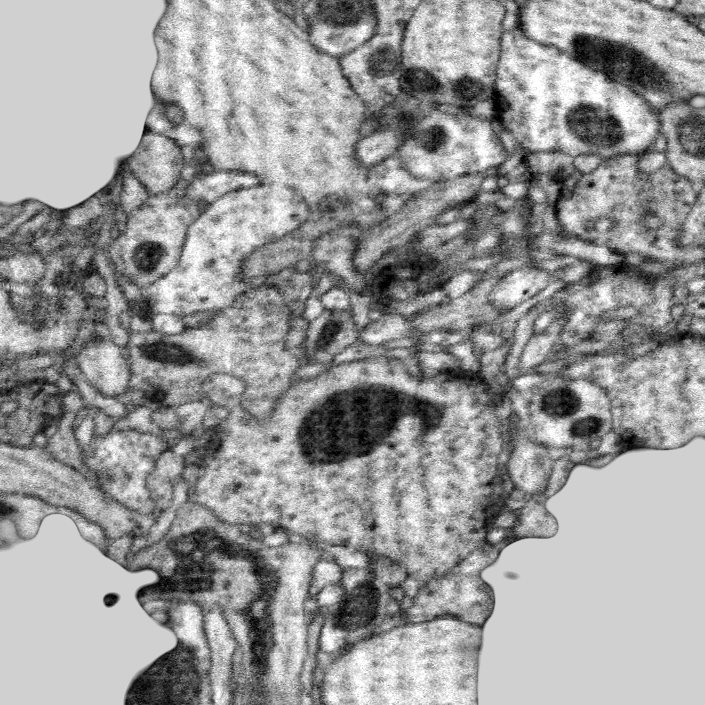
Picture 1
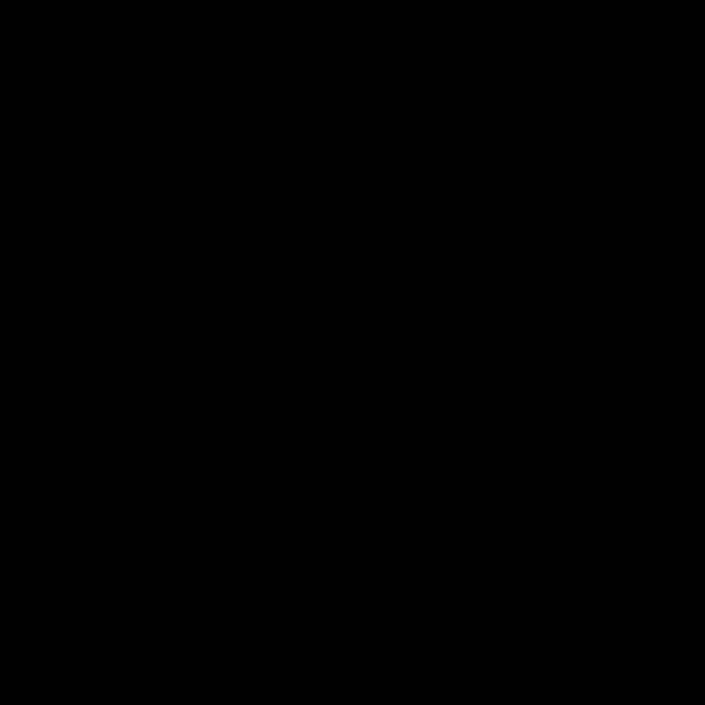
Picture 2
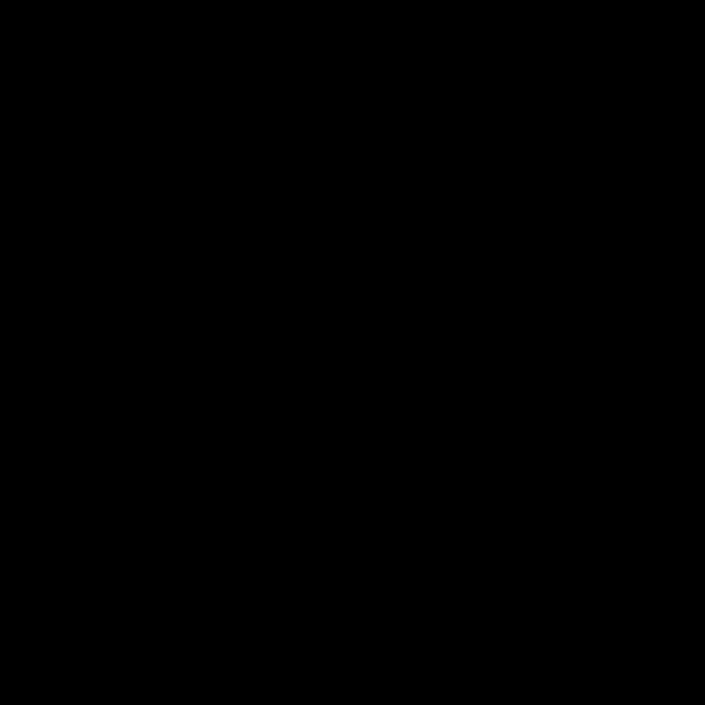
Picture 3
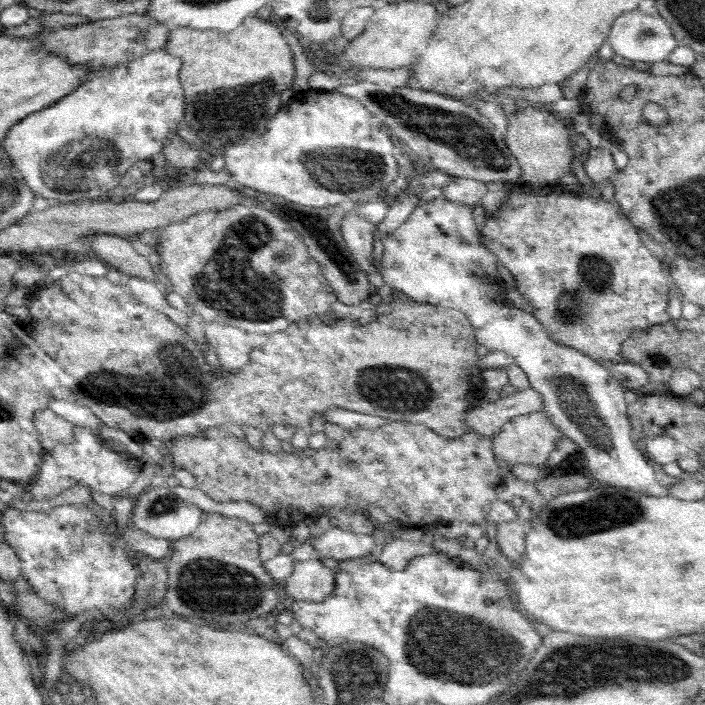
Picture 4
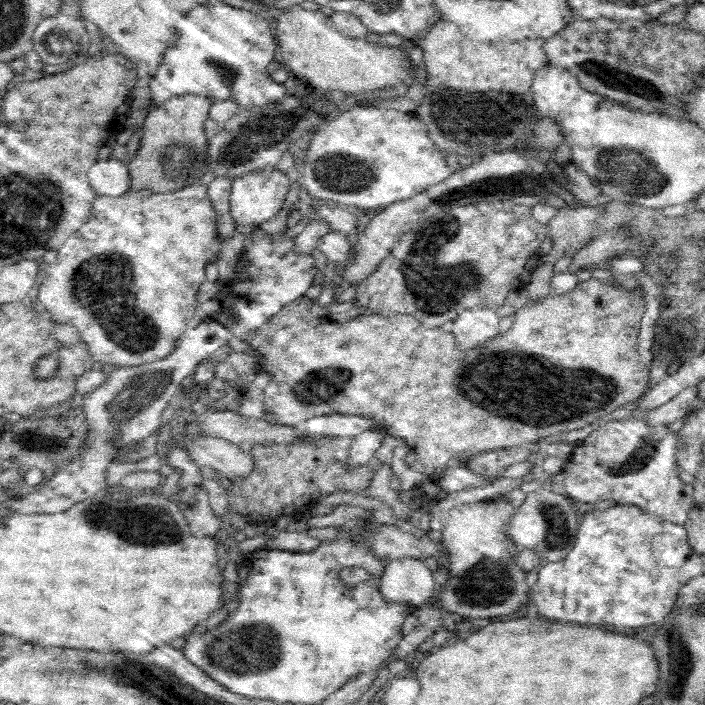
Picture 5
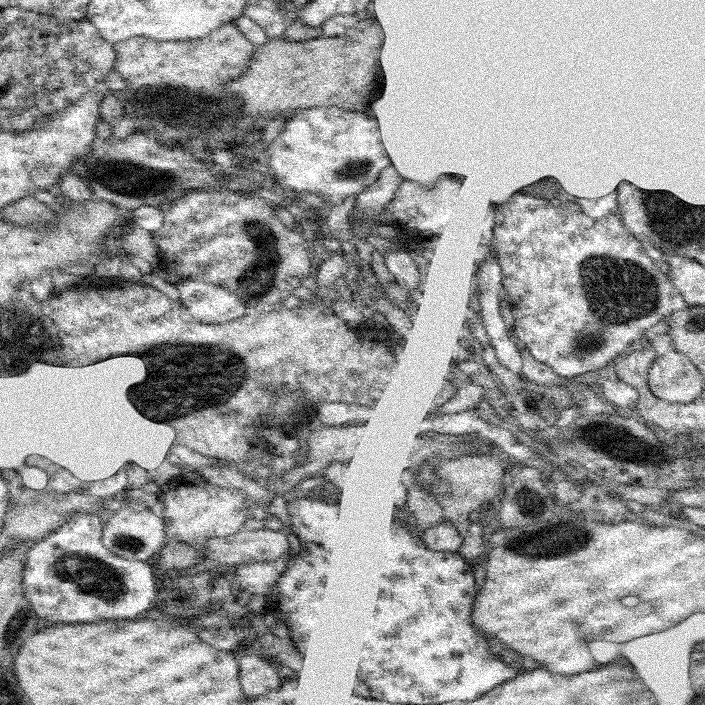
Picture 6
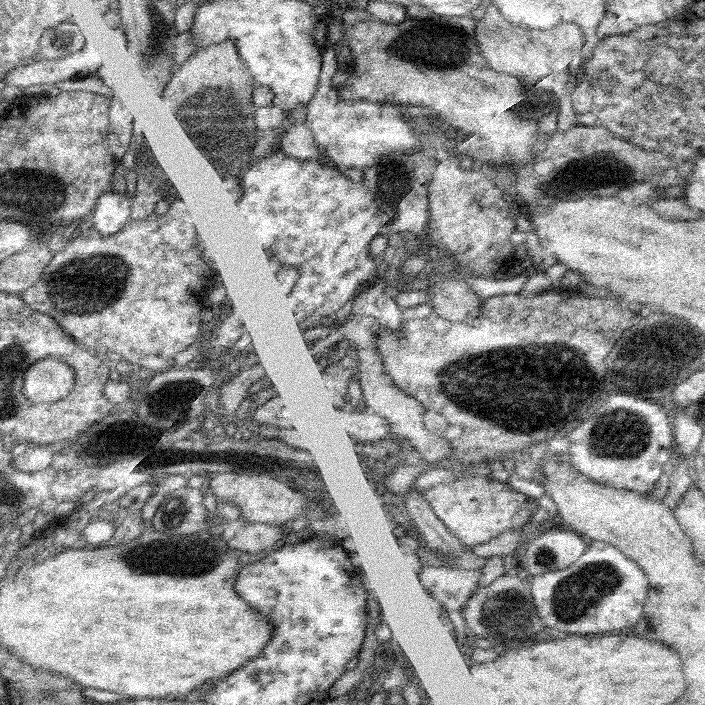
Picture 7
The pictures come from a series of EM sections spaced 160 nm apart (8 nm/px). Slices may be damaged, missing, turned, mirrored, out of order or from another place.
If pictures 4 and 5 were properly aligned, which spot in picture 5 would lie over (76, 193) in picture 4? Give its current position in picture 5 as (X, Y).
(628, 193)

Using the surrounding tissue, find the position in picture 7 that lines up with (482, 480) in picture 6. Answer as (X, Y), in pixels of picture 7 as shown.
(219, 492)

